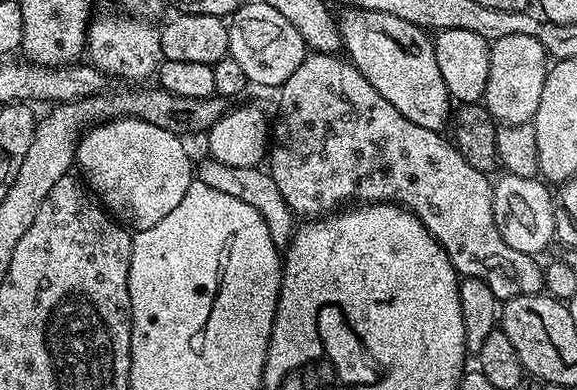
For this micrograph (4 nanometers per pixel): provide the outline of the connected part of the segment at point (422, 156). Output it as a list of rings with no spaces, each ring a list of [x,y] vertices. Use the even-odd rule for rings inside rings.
[[[306,53],[303,64],[299,64],[299,68],[295,68],[295,72],[291,72],[288,80],[279,87],[279,94],[281,94],[281,99],[277,102],[277,123],[274,121],[271,126],[271,145],[268,147],[267,169],[275,180],[280,194],[283,195],[283,200],[287,200],[287,204],[293,209],[294,215],[305,220],[317,220],[322,216],[334,213],[346,204],[392,202],[410,210],[435,236],[435,240],[447,252],[454,270],[461,278],[483,280],[483,284],[487,284],[487,288],[491,288],[491,292],[495,292],[498,300],[524,294],[540,294],[545,290],[545,272],[542,263],[537,263],[540,261],[532,254],[524,254],[516,248],[511,248],[511,244],[507,244],[507,240],[503,240],[503,236],[499,236],[499,228],[493,219],[493,182],[490,175],[479,172],[479,168],[471,168],[471,164],[467,164],[465,157],[457,151],[456,146],[444,133],[431,128],[419,128],[419,124],[411,124],[411,120],[407,120],[407,116],[403,116],[403,112],[399,112],[393,105],[387,104],[387,100],[383,96],[379,96],[379,92],[375,92],[375,88],[371,88],[371,84],[367,84],[367,80],[359,72],[359,68],[355,68],[348,57],[342,56],[340,53]]]

